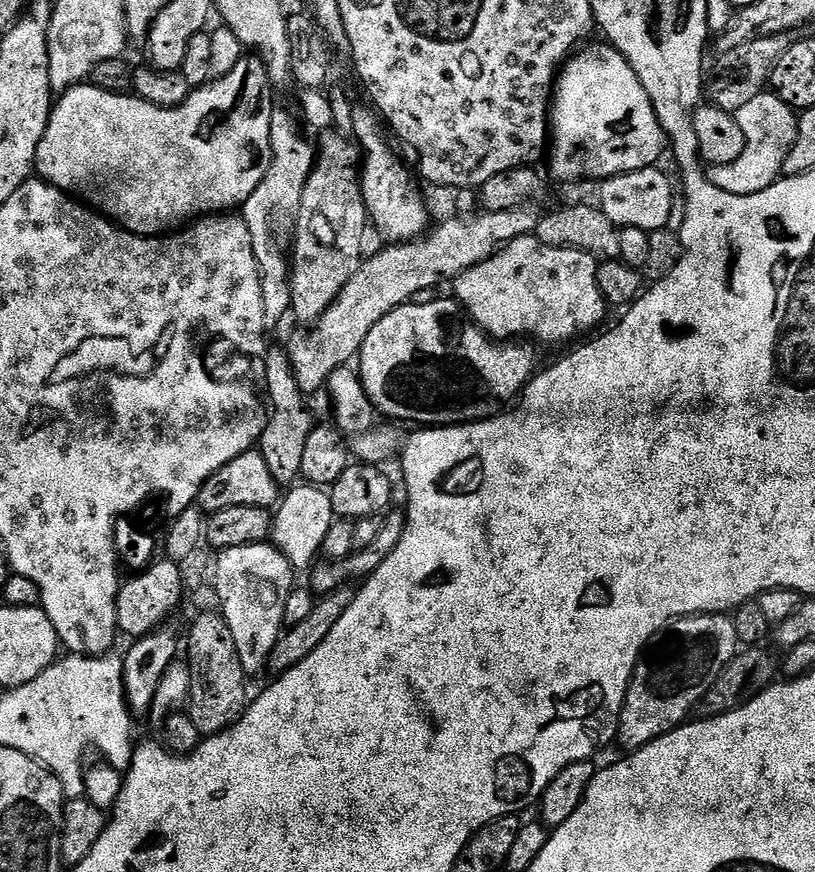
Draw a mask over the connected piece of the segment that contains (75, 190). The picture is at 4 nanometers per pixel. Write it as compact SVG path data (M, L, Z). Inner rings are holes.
M245 55L232 69L232 72L225 76L217 76L203 88L195 89L186 98L186 102L182 102L176 108L154 106L150 101L142 100L135 94L107 92L105 89L96 88L91 82L76 84L71 88L72 85L55 101L52 117L46 126L46 134L42 138L42 142L38 142L35 171L38 173L39 179L51 184L53 188L60 188L63 192L79 198L85 205L91 206L95 211L107 216L109 220L119 224L128 232L139 236L162 236L183 229L201 218L237 209L258 188L272 164L270 122L273 121L276 109L276 102L274 102L272 94L274 85L269 77L269 70L259 55Z

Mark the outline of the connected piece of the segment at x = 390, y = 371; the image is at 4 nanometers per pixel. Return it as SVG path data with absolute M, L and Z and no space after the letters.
M455 299L428 300L425 304L420 303L409 302L403 304L400 308L395 308L393 312L386 314L386 318L382 318L382 322L378 322L378 326L374 326L374 330L370 330L370 334L366 334L366 342L362 346L358 357L358 373L361 382L364 384L365 392L372 400L377 413L381 417L389 416L392 419L389 421L392 422L400 422L396 420L413 420L416 426L475 424L477 420L490 420L493 416L501 415L523 393L524 389L528 387L529 380L532 379L534 373L537 371L538 365L536 365L535 352L537 349L531 343L528 343L528 345L520 344L524 342L490 342L489 336L474 321L468 319L467 312L460 307Z

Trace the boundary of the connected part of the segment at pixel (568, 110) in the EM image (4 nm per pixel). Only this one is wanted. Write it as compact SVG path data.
M607 42L596 44L593 48L585 47L583 50L577 51L575 55L569 59L564 65L559 77L558 83L554 89L554 107L550 112L550 156L552 152L552 172L560 180L596 180L595 182L603 182L612 176L621 176L627 172L634 170L642 170L643 168L651 168L657 163L656 159L666 152L666 135L663 126L657 120L656 113L653 111L652 102L642 82L638 78L638 74L634 72L630 66L630 62L621 52L612 47Z

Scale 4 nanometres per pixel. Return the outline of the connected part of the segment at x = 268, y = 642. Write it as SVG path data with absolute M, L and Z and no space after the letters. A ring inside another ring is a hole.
M267 541L225 548L217 556L220 557L216 560L214 587L218 611L226 624L230 626L230 632L234 636L245 675L254 676L262 668L264 670L267 667L270 654L283 633L290 608L292 590L296 584L294 581L296 570L286 556L277 550L274 544Z

